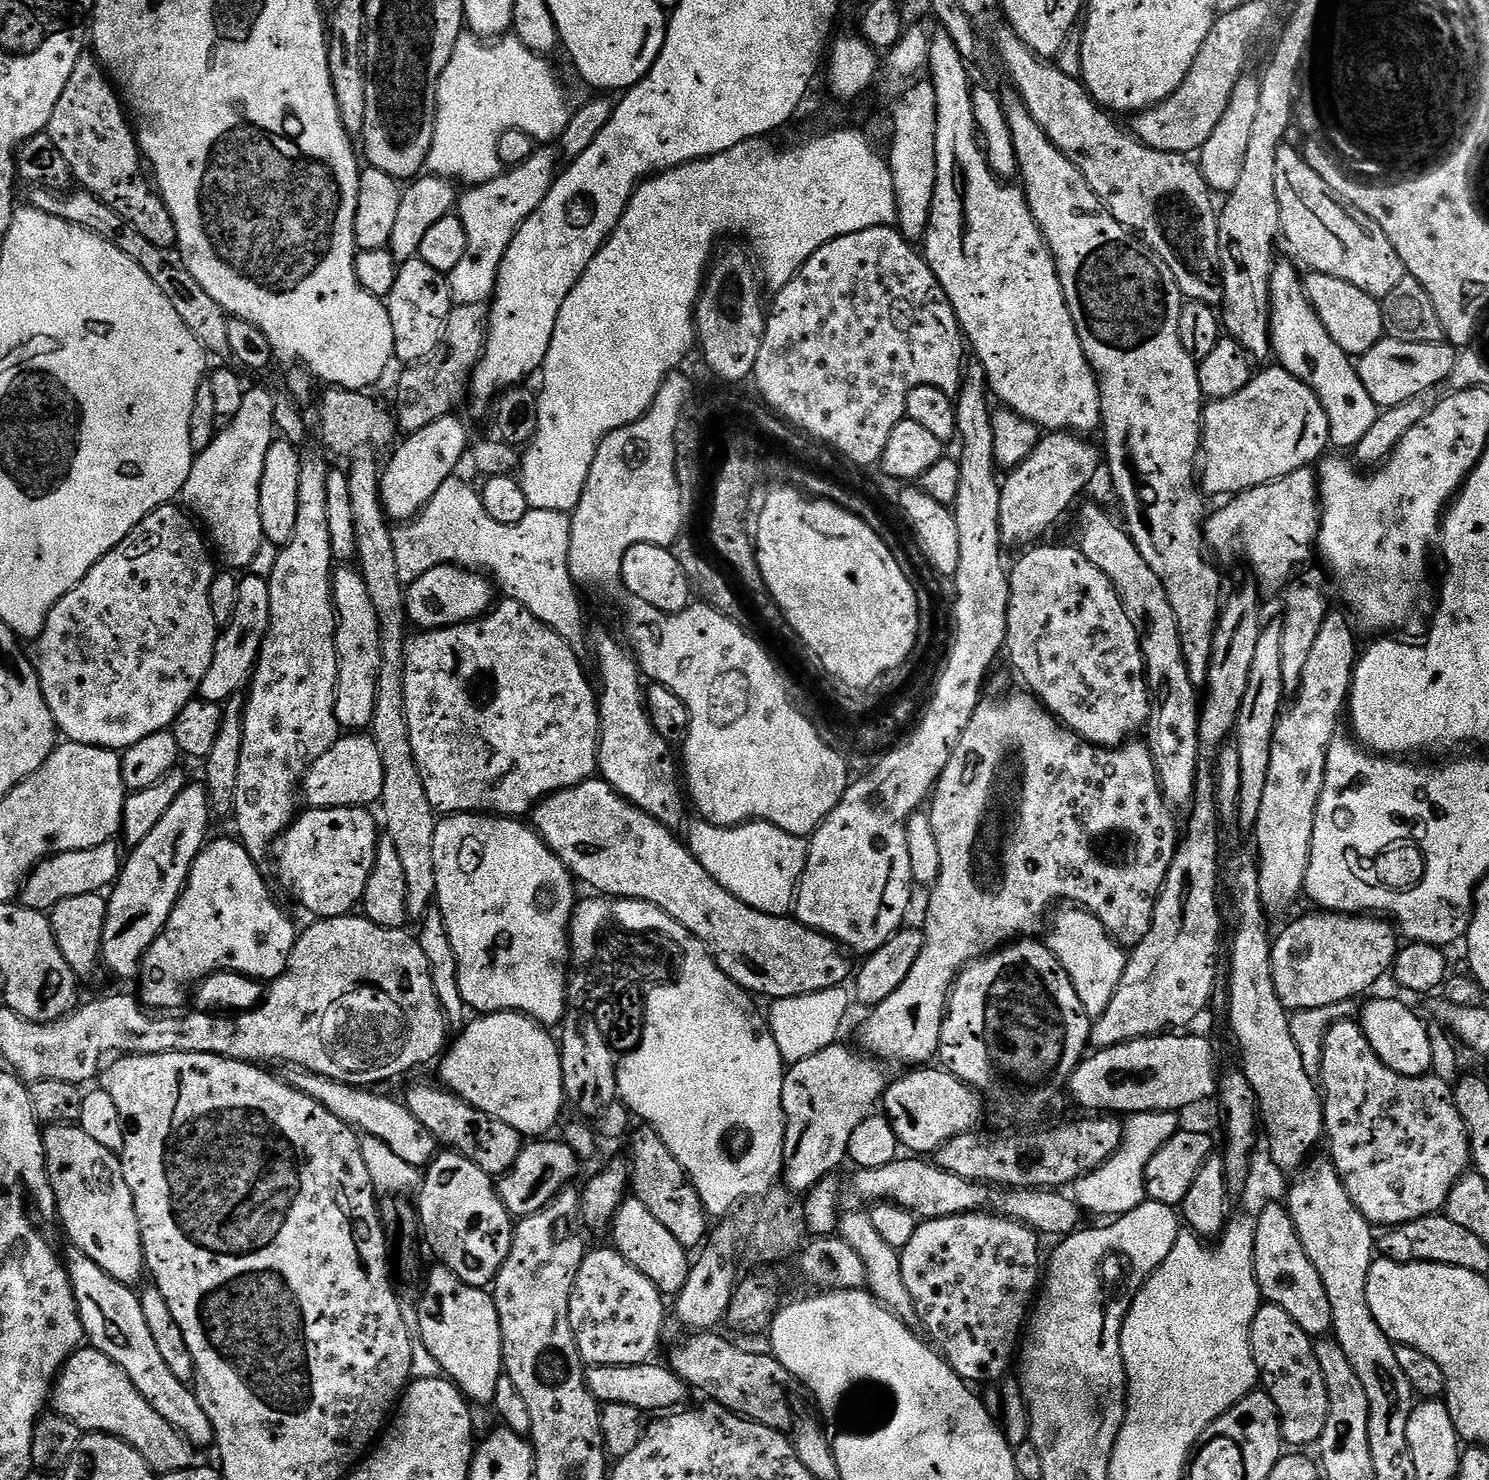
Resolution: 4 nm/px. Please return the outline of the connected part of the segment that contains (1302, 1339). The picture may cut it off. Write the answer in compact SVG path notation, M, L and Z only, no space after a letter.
M1265 1303L1252 1319L1250 1346L1259 1383L1280 1412L1281 1441L1285 1445L1293 1444L1296 1447L1293 1449L1296 1450L1307 1449L1304 1448L1307 1444L1319 1445L1322 1430L1326 1430L1326 1414L1330 1414L1330 1398L1326 1394L1326 1378L1322 1378L1322 1366L1318 1366L1313 1337L1305 1334L1302 1326L1298 1326L1298 1322L1294 1322L1294 1318L1290 1318L1290 1314L1282 1310L1282 1306Z

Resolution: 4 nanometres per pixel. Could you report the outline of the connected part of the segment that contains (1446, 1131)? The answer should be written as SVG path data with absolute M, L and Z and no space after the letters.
M1355 1019L1338 1021L1336 1024L1332 1024L1327 1034L1325 1034L1325 1046L1322 1050L1321 1081L1324 1102L1324 1131L1326 1133L1326 1144L1328 1140L1328 1148L1332 1151L1330 1153L1332 1166L1340 1176L1340 1182L1344 1185L1348 1200L1354 1202L1357 1210L1364 1215L1365 1221L1373 1226L1381 1224L1379 1227L1387 1230L1399 1224L1414 1222L1423 1216L1439 1213L1448 1200L1450 1190L1466 1175L1472 1162L1466 1122L1462 1122L1462 1114L1458 1114L1458 1106L1454 1106L1453 1085L1442 1082L1442 1078L1431 1074L1407 1076L1390 1070L1390 1066L1386 1066L1372 1053L1370 1042L1364 1037L1364 1032Z

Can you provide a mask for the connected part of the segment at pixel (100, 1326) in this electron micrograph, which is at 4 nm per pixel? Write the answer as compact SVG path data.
M72 1250L72 1253L66 1256L66 1267L76 1295L76 1305L80 1311L80 1321L84 1327L87 1343L111 1358L128 1375L130 1382L134 1382L142 1398L152 1403L154 1410L158 1410L158 1414L162 1414L166 1422L170 1422L178 1429L184 1435L184 1439L192 1443L193 1448L211 1449L216 1439L214 1426L210 1426L210 1418L206 1418L206 1410L202 1410L195 1391L189 1385L178 1382L178 1378L174 1378L172 1371L167 1368L162 1354L158 1354L158 1346L154 1346L154 1337L150 1335L150 1329L146 1326L146 1318L142 1314L139 1295L129 1285L118 1282L110 1274L106 1274L102 1266L95 1264L90 1257L79 1250Z

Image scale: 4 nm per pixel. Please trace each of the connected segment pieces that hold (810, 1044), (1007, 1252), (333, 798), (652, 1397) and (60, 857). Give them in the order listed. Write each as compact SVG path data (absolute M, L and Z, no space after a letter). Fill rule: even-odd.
M841 986L805 996L771 1001L772 1009L767 1009L766 1019L785 1062L789 1065L796 1064L837 1043L839 1036L836 1035L839 1034L840 1027L848 1016L848 1000L850 1004L850 992L846 989L847 987Z
M988 1210L966 1212L952 1217L938 1217L937 1220L924 1220L917 1223L914 1236L906 1246L899 1249L900 1265L902 1266L902 1282L906 1282L906 1290L910 1290L910 1298L914 1302L914 1310L919 1327L924 1327L932 1335L931 1343L935 1345L941 1356L948 1361L956 1375L973 1385L991 1385L991 1380L1000 1380L1008 1372L1008 1367L1013 1367L1014 1357L1018 1352L1018 1345L1022 1339L1022 1329L1030 1315L1030 1309L1038 1295L1042 1284L1042 1256L1040 1260L1041 1237L1027 1225L1013 1220L1010 1217L993 1214Z
M344 734L308 767L302 781L302 796L314 808L372 806L382 794L384 767L380 747L368 734Z
M645 1362L631 1364L630 1366L602 1366L591 1365L584 1373L584 1380L588 1384L590 1394L599 1400L601 1405L621 1404L622 1406L634 1406L642 1414L664 1414L669 1410L676 1410L680 1404L690 1395L690 1389L683 1380L678 1379L672 1373L671 1367Z
M109 842L102 846L94 846L90 850L57 852L48 859L41 860L22 885L22 902L27 908L36 908L47 913L58 902L62 902L62 898L90 892L103 893L115 884L120 876L122 855L120 856L116 846L115 843Z

